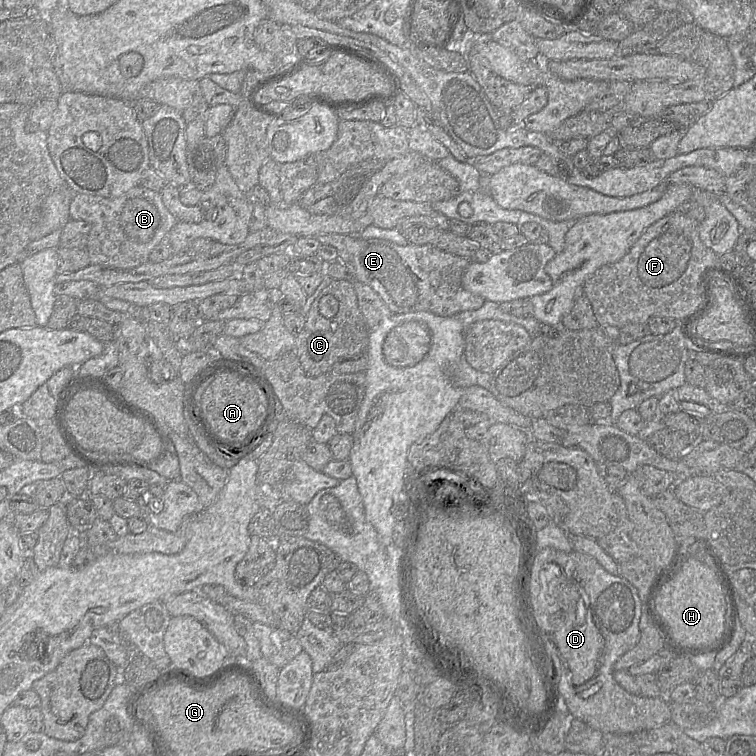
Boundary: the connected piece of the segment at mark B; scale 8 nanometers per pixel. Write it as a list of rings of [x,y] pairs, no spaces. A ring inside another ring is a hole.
[[[141,186],[114,199],[76,193],[70,218],[91,224],[86,245],[90,264],[117,269],[131,269],[149,261],[150,252],[178,222],[164,206],[160,192]]]

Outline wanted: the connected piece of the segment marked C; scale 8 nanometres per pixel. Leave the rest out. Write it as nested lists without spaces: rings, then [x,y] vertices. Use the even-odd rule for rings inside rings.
[[[332,279],[314,300],[306,315],[304,328],[296,336],[294,350],[304,372],[310,377],[317,377],[330,372],[339,359],[366,353],[370,332],[354,285],[347,280]]]

